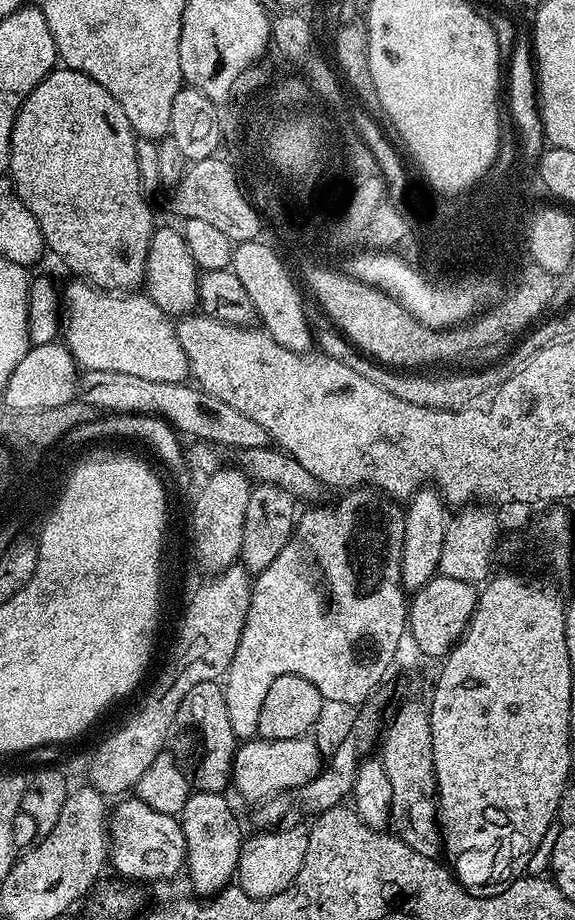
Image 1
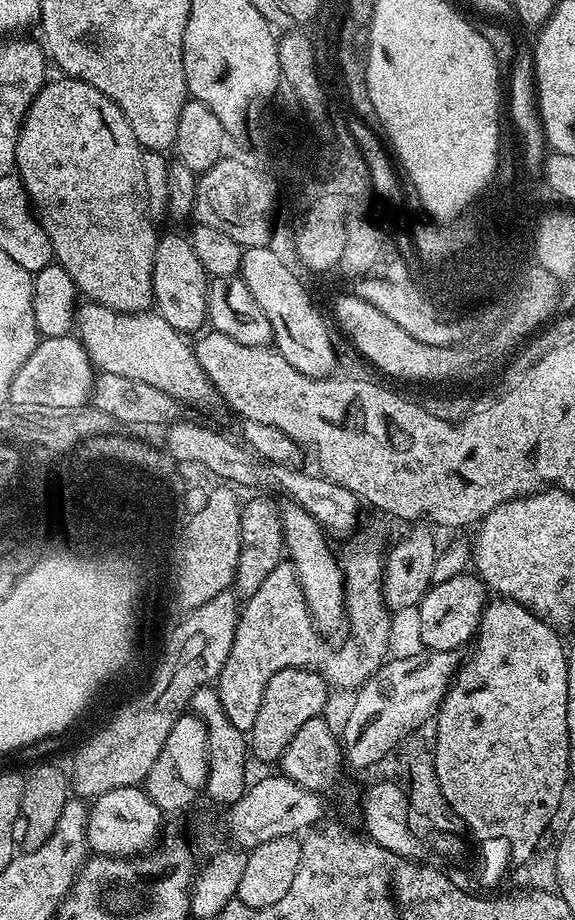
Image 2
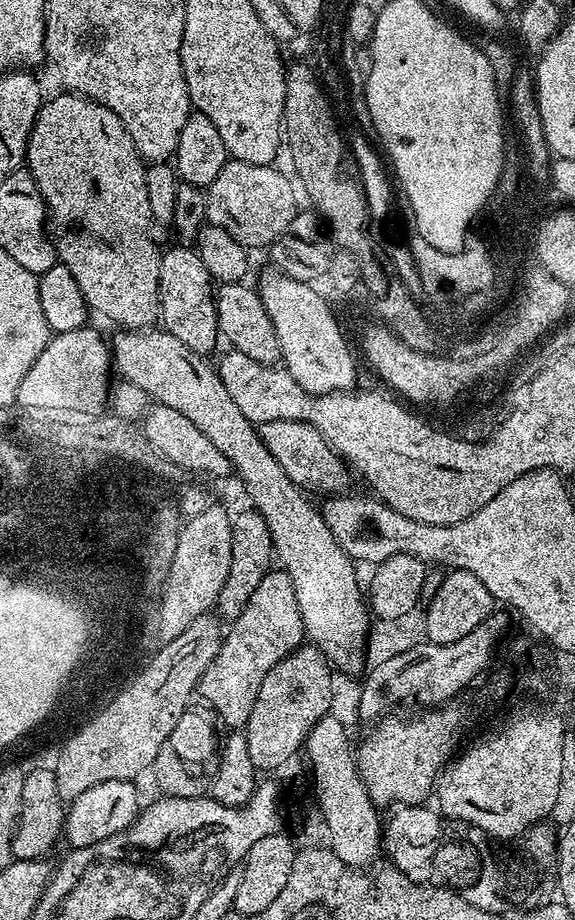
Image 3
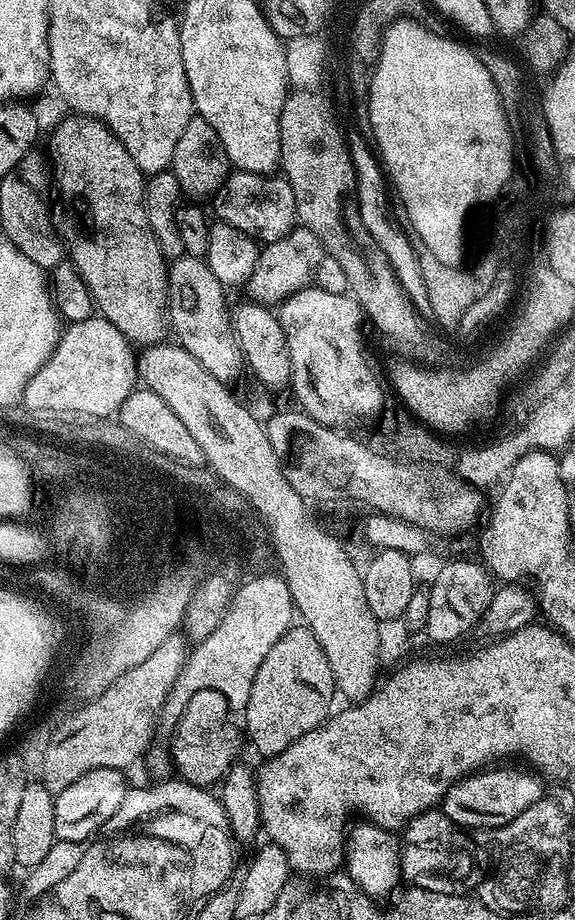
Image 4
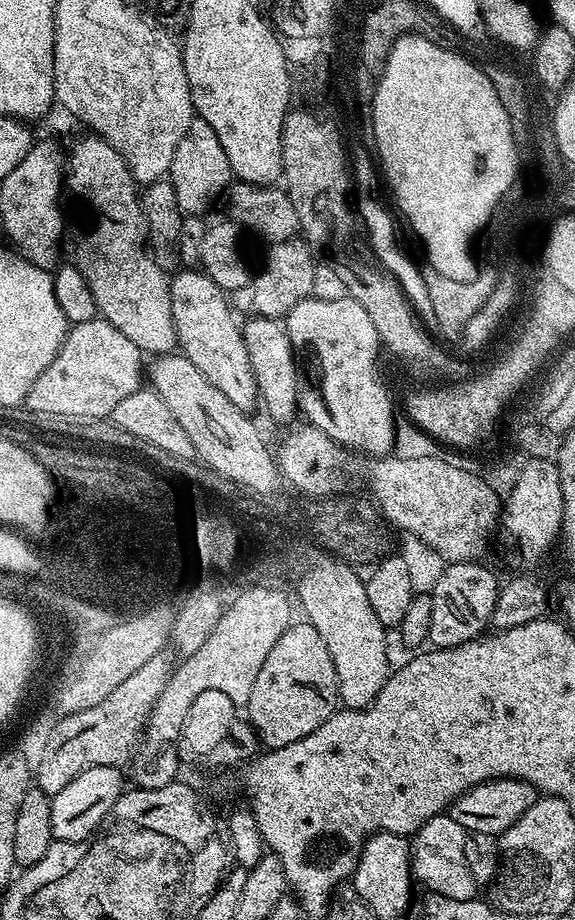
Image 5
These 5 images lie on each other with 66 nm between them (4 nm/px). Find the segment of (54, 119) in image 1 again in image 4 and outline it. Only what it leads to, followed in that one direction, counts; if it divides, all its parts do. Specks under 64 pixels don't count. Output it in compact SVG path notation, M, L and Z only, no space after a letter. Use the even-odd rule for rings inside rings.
M68 114L53 130L46 156L54 173L55 195L56 192L60 195L60 204L65 212L64 229L59 229L58 236L67 259L71 260L82 282L86 282L90 290L95 311L109 320L133 345L161 343L170 328L166 315L169 261L150 230L150 218L144 209L145 173L140 171L134 158L130 158L126 146L107 124L93 116Z

